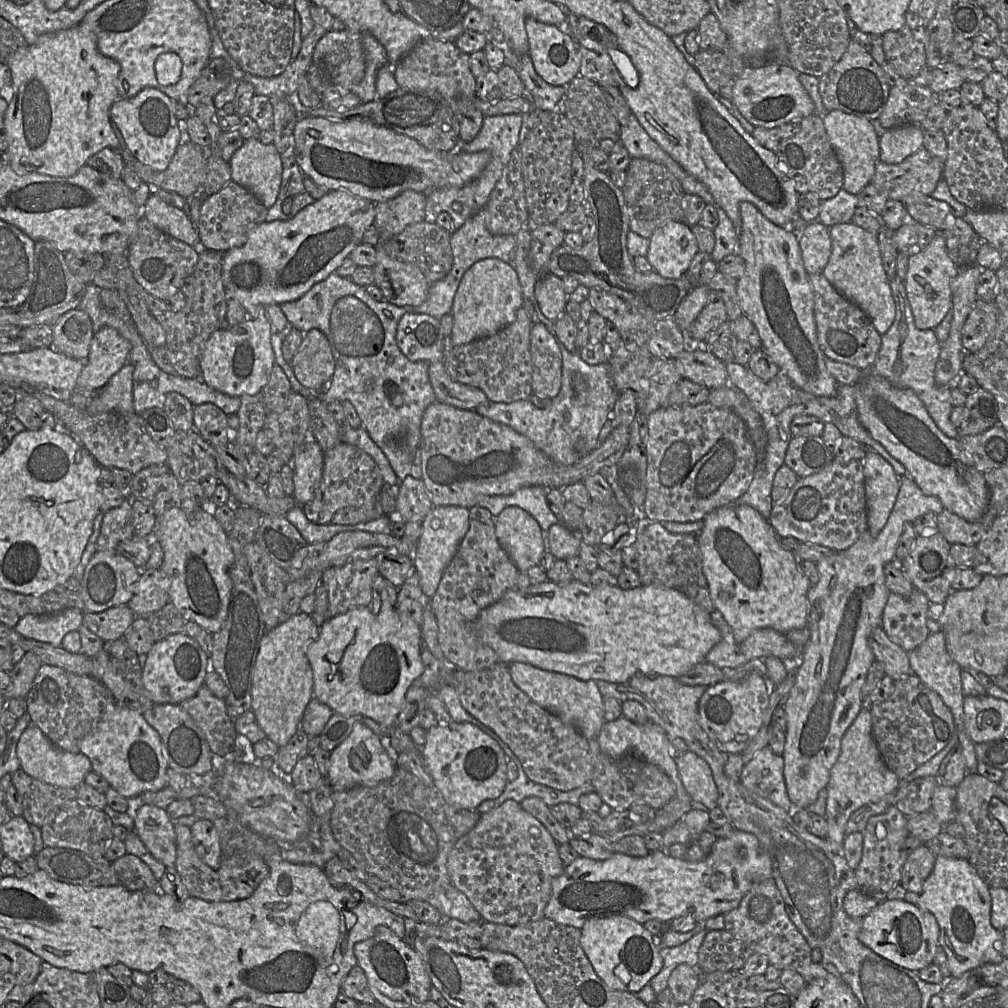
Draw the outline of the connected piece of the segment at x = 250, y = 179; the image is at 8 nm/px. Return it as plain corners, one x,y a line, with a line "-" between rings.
244,140
229,161
231,179
251,191
268,209
276,202
282,181
282,159
274,144

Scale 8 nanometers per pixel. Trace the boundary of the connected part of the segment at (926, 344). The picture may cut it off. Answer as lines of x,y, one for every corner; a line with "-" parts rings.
896,276
890,279
890,287
896,306
895,320
889,330
881,335
881,347
872,367
866,371
881,376
893,386
912,390
923,402
937,427
949,438
958,438
958,429
950,421
953,408
951,386
941,387
935,382
935,368
942,344
934,329
920,330
915,326
911,305
907,298
904,281

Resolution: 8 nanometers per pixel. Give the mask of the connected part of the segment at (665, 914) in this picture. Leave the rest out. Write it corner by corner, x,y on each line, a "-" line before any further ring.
733,828
729,835
718,838
710,854
698,862
676,859
662,850
649,852
644,857
615,852
605,860
591,860
579,856
564,868
561,875
553,879
544,917
578,929
589,919
611,916
626,916
642,925
651,919
669,923
672,919
685,915
691,915
697,922
705,922
710,917
724,915
737,908
742,898
756,884
771,878
771,859
760,846
757,837

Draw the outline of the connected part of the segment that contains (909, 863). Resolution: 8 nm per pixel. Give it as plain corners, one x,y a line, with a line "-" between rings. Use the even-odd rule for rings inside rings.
925,845
913,850
908,854
902,868
900,885
907,891
920,894
923,885
932,873
936,861
936,855

